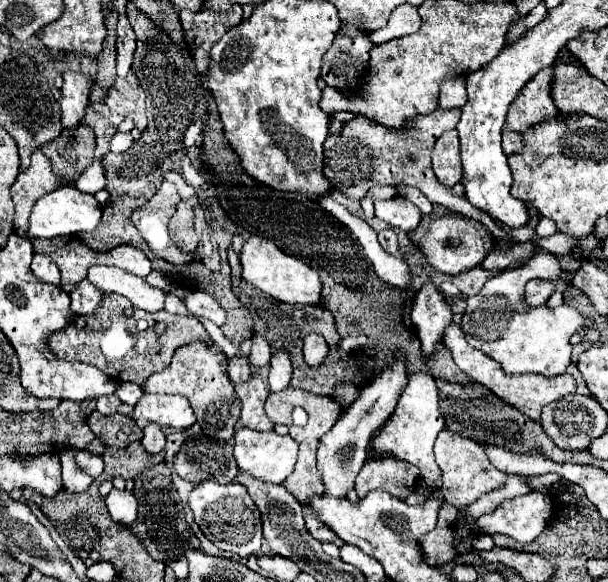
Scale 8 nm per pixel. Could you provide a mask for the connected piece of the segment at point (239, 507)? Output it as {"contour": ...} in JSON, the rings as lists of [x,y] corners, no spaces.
{"contour":[[[204,481],[194,487],[188,499],[194,519],[200,525],[202,533],[222,551],[236,553],[240,557],[260,551],[262,545],[262,525],[260,515],[254,515],[254,503],[248,495],[248,489],[242,483],[218,485],[214,481]]]}

